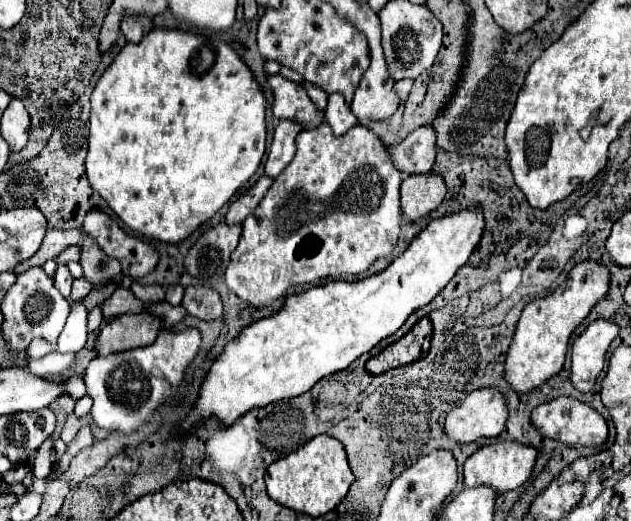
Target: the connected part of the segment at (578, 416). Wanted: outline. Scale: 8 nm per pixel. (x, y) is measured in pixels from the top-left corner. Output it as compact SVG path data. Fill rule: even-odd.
M555 398L551 402L539 404L533 410L533 418L531 422L549 438L555 438L563 444L571 444L571 446L597 446L603 444L609 436L609 428L605 418L589 404L575 400L575 398Z

